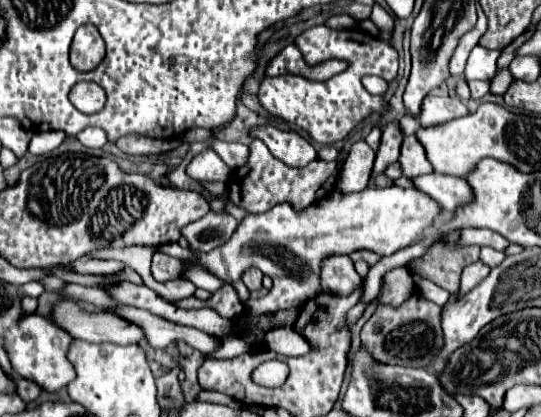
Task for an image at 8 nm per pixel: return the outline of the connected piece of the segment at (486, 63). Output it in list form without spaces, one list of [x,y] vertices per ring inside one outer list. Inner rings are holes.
[[[474,47],[470,53],[470,59],[466,63],[464,69],[464,77],[466,81],[474,81],[474,79],[482,79],[488,81],[494,77],[494,63],[500,57],[500,51],[492,51],[492,49],[484,49],[484,47]]]

